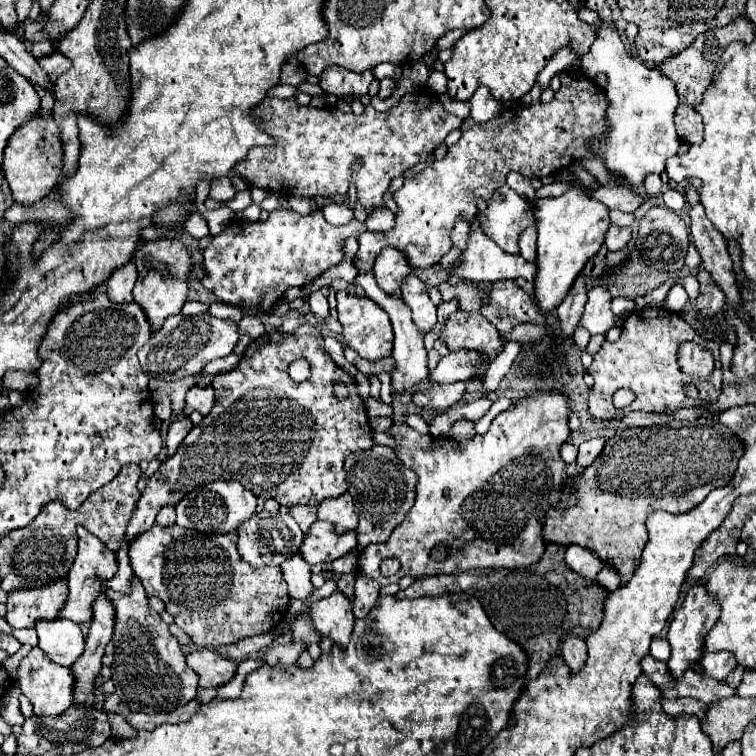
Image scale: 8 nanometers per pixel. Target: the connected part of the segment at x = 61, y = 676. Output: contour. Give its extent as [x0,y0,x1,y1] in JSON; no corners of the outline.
[18,647,74,717]

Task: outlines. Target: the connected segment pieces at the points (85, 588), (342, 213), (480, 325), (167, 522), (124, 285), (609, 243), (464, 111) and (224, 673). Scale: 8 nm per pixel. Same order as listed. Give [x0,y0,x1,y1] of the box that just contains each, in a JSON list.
[[58,527,118,625],[322,203,354,225],[440,311,504,377],[156,507,174,527],[106,261,136,303],[606,225,632,251],[438,93,470,119],[186,649,236,689]]

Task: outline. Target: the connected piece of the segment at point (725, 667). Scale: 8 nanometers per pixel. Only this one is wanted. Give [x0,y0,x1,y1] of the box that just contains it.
[700,653,736,679]

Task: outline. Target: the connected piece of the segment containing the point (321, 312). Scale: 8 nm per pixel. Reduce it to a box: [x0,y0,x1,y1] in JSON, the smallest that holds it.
[308,291,330,319]

